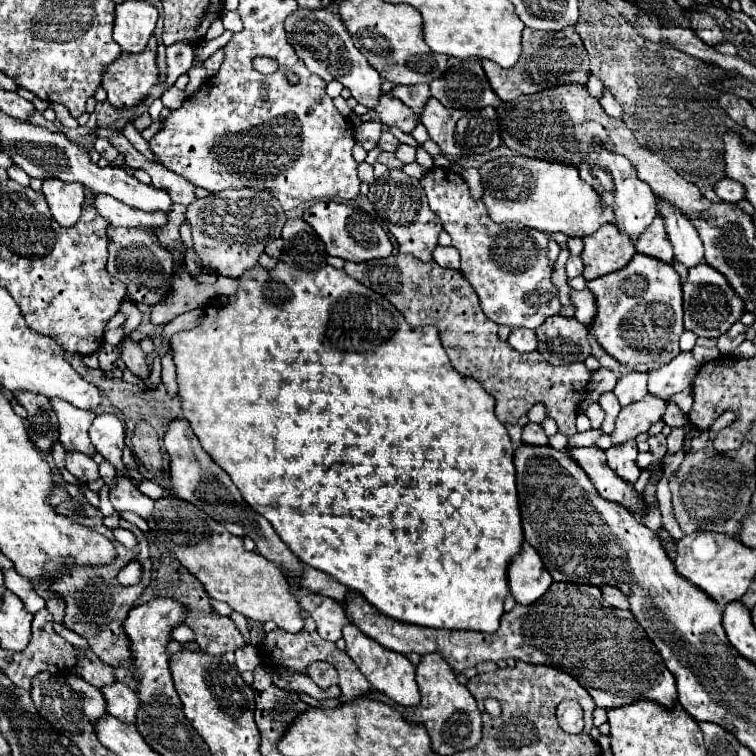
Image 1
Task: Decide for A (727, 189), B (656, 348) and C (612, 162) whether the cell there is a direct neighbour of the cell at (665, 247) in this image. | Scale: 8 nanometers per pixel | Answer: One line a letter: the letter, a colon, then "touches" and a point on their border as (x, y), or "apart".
A: apart
B: touches (654, 257)
C: touches (645, 229)

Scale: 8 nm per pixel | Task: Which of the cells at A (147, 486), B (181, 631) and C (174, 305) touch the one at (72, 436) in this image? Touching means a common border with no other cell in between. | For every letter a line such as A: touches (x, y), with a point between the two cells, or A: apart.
A: apart
B: apart
C: apart

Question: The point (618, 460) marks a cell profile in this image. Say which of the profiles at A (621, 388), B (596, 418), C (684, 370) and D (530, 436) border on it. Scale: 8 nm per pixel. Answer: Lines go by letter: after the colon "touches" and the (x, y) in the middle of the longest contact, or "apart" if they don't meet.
A: apart
B: apart
C: apart
D: apart

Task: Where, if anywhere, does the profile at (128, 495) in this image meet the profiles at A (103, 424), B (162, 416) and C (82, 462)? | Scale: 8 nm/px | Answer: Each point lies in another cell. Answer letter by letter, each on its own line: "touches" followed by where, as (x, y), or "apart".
A: touches (123, 472)
B: apart
C: apart

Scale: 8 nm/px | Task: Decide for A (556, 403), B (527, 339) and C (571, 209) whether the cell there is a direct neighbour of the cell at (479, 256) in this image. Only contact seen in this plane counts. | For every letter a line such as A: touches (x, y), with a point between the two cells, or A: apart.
A: touches (477, 298)
B: touches (523, 328)
C: touches (510, 221)

